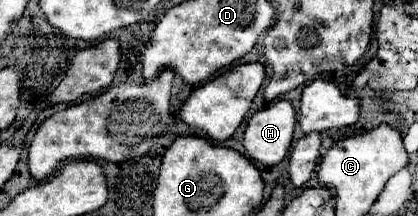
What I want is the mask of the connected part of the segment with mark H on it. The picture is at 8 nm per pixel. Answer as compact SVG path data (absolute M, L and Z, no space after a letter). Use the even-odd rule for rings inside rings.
M286 99L274 101L254 113L244 133L244 149L248 157L266 167L278 165L292 145L294 125L296 111Z

